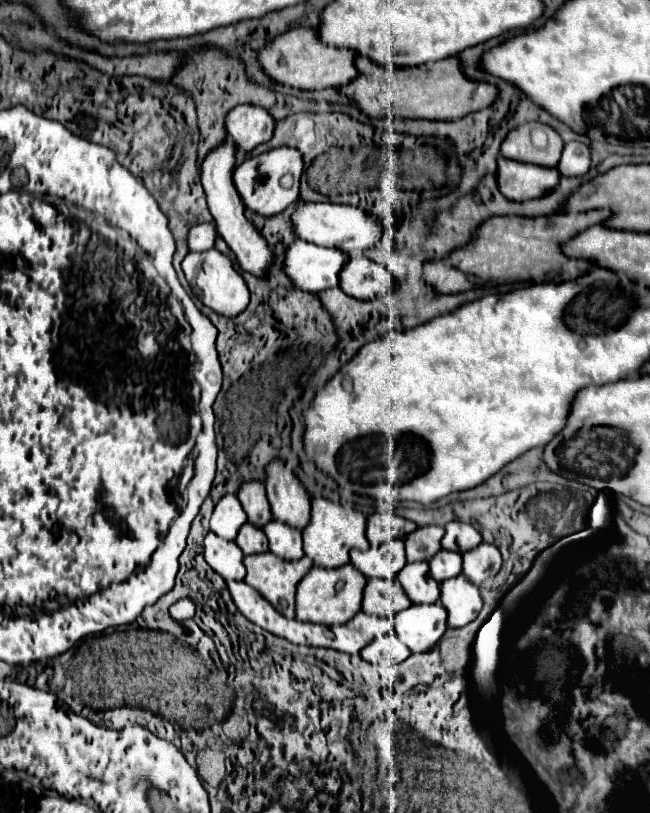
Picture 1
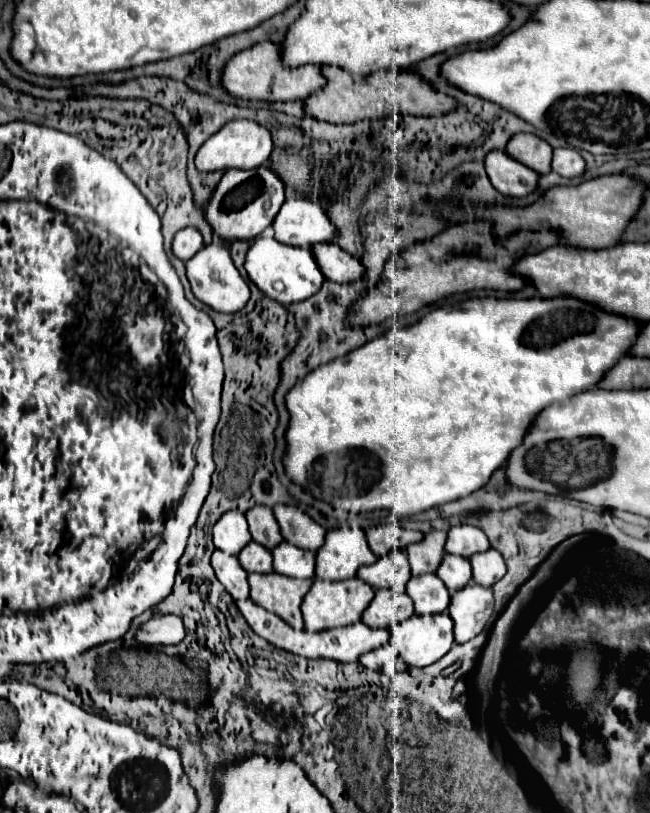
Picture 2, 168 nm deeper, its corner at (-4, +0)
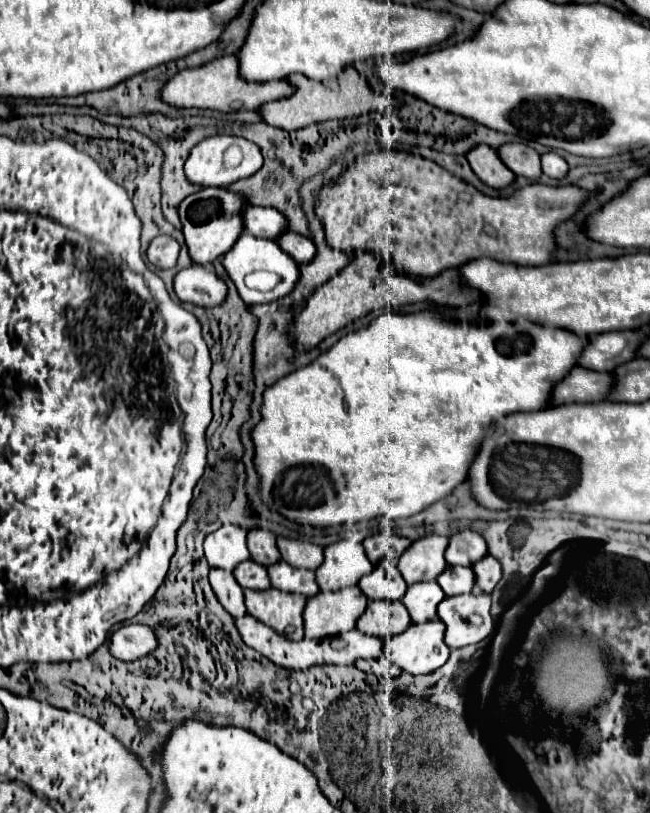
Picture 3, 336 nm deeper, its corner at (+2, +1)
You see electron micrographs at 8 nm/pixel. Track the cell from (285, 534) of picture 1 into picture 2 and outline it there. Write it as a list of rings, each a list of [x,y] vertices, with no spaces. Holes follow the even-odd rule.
[[[281,542],[273,550],[273,570],[289,578],[315,578],[315,554]]]

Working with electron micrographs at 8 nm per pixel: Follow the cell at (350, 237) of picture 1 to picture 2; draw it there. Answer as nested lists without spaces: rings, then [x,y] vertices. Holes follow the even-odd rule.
[[[289,196],[283,202],[271,226],[275,230],[275,240],[303,248],[317,242],[331,242],[331,238],[337,234],[325,210],[319,204],[299,196]]]

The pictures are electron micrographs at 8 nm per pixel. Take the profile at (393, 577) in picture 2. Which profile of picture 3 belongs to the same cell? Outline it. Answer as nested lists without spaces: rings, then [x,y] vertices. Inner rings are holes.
[[[383,559],[381,563],[375,565],[371,575],[365,575],[359,581],[361,591],[369,599],[387,599],[387,601],[397,601],[405,595],[407,583],[399,575],[399,569],[393,561]]]

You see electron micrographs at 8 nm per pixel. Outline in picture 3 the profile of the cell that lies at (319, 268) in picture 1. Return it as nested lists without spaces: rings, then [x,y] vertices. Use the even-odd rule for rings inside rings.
[[[247,231],[237,239],[237,243],[233,245],[233,249],[223,257],[223,265],[229,273],[229,277],[235,281],[237,285],[237,291],[241,295],[241,299],[247,303],[247,305],[257,305],[257,303],[271,303],[271,301],[277,301],[285,295],[289,295],[295,285],[299,283],[299,277],[301,277],[301,271],[299,271],[299,265],[295,263],[295,259],[291,259],[291,255],[287,255],[275,241],[269,241],[269,239],[255,239],[255,235],[247,235]],[[253,271],[271,271],[275,275],[279,275],[279,285],[269,291],[269,293],[261,293],[261,291],[255,291],[255,289],[249,289],[245,285],[245,275],[253,273]]]

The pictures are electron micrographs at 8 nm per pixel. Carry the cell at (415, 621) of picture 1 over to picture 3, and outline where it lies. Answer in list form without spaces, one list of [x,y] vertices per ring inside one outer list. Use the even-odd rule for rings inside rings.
[[[431,619],[431,623],[411,625],[403,635],[385,641],[385,651],[391,661],[405,673],[423,675],[441,667],[449,659],[449,647],[443,641],[441,619]]]

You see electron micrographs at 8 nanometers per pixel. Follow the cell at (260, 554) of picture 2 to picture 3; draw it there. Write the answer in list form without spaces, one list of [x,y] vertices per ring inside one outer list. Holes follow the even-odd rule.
[[[247,559],[243,563],[239,563],[239,567],[235,567],[233,571],[237,583],[241,587],[249,587],[249,589],[269,589],[271,587],[271,579],[267,575],[267,567],[259,567],[259,563],[255,563],[253,559]]]

